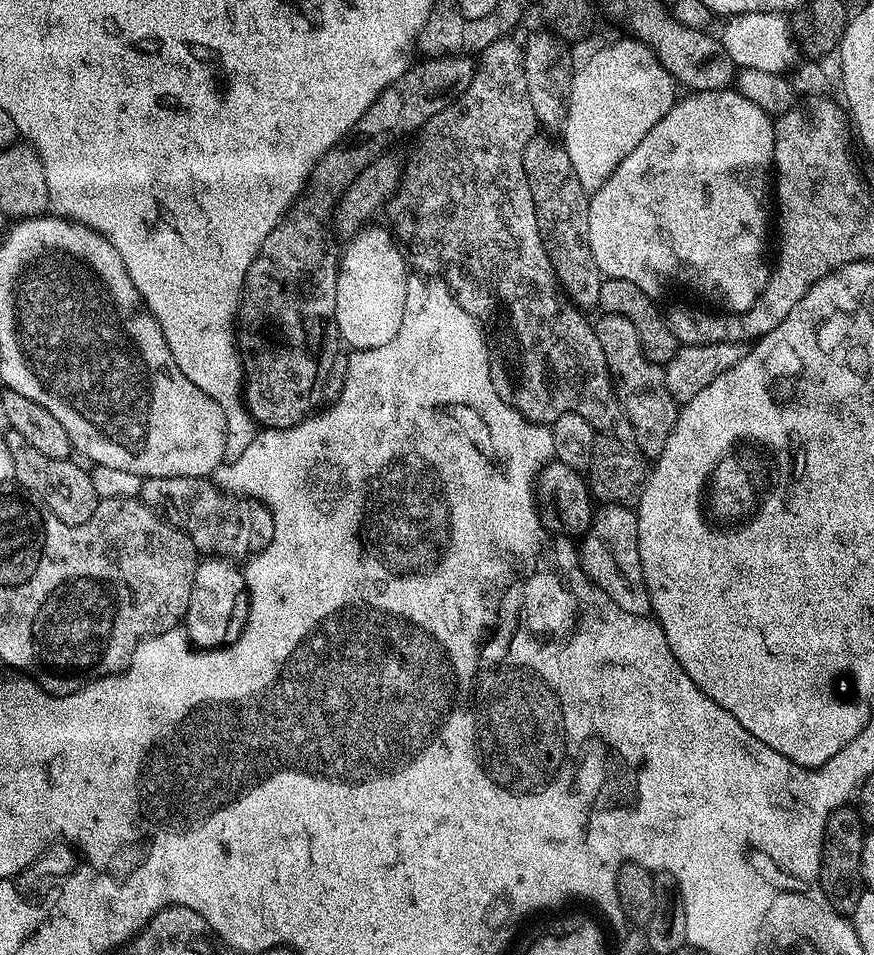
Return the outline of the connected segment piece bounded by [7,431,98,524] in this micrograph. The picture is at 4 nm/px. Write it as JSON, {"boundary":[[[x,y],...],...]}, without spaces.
{"boundary":[[[9,431],[7,437],[10,442],[10,455],[14,458],[15,483],[21,484],[33,501],[39,502],[62,522],[87,522],[90,514],[94,514],[98,503],[91,471],[87,467],[79,468],[74,462],[75,459],[59,460],[42,454],[42,450],[34,450],[34,446],[30,446],[30,442],[26,442],[26,438],[22,438],[16,432]]]}

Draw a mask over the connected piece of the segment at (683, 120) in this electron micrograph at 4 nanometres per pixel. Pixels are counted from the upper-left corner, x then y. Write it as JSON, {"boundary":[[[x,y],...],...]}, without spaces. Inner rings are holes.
{"boundary":[[[727,87],[707,92],[692,92],[688,97],[677,99],[671,110],[649,130],[646,138],[632,148],[629,156],[624,156],[616,169],[607,173],[604,185],[591,193],[588,202],[588,237],[590,250],[598,270],[609,280],[634,282],[642,291],[656,294],[667,280],[681,280],[684,284],[709,284],[722,299],[728,300],[727,307],[733,312],[744,312],[761,296],[770,275],[764,264],[764,239],[770,236],[770,173],[773,171],[772,151],[776,141],[776,129],[771,115],[764,112],[754,102],[748,101],[738,91]]]}

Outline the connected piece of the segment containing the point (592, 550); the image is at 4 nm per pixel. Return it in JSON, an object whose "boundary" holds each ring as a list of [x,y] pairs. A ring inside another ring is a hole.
{"boundary":[[[608,502],[595,509],[592,524],[578,544],[580,566],[588,579],[600,587],[623,612],[648,616],[652,612],[652,603],[640,569],[636,513],[631,507],[624,507],[628,506]]]}

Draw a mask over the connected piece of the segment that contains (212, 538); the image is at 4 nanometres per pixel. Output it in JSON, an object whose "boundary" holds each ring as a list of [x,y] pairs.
{"boundary":[[[179,476],[166,478],[155,485],[157,494],[164,496],[163,515],[191,538],[192,544],[201,557],[233,558],[232,556],[244,555],[247,557],[249,555],[248,528],[244,525],[239,510],[232,505],[233,497],[221,491],[208,478],[199,481],[200,492],[196,492],[192,484],[195,484],[193,477]]]}

